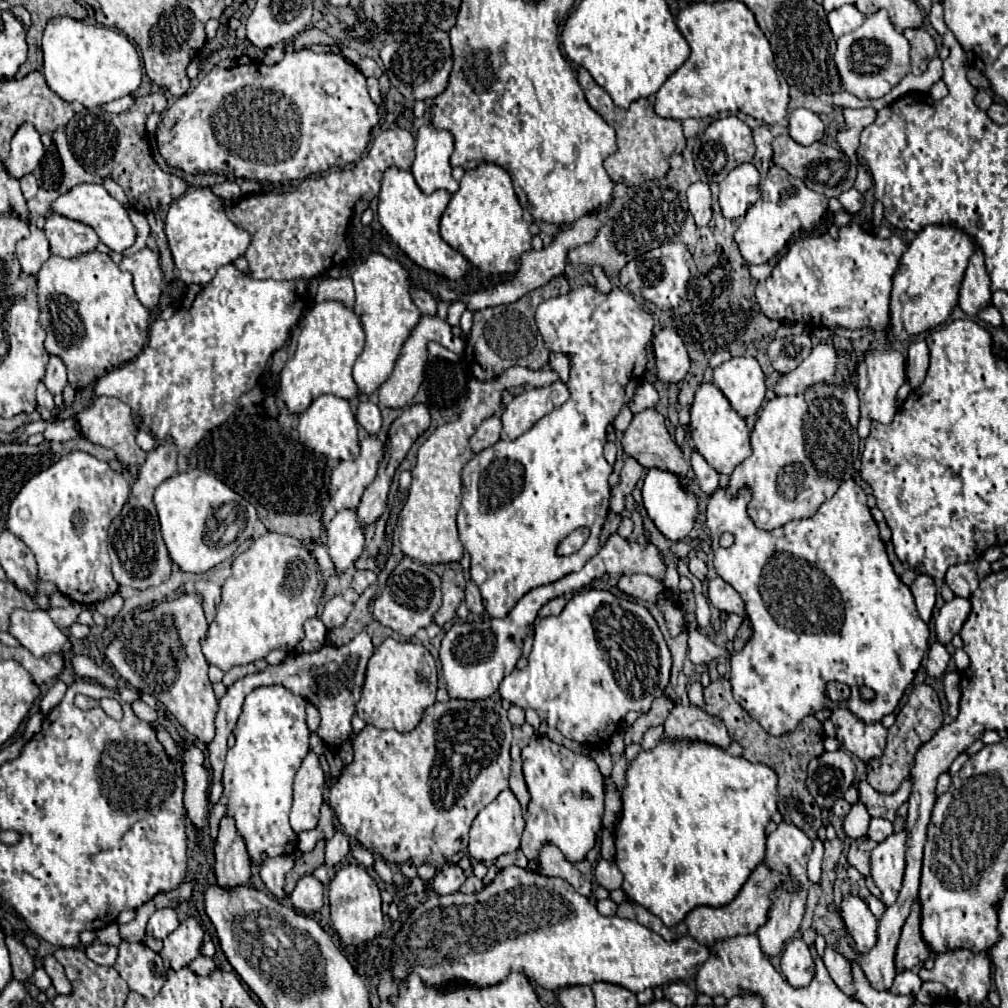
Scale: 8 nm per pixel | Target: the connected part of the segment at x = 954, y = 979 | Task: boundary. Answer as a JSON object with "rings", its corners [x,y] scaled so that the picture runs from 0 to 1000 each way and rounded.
{"rings":[[[960,940],[938,942],[927,948],[927,968],[913,968],[917,974],[927,972],[940,980],[942,988],[950,994],[960,996],[974,996],[982,982],[982,950],[978,944],[964,944]]]}

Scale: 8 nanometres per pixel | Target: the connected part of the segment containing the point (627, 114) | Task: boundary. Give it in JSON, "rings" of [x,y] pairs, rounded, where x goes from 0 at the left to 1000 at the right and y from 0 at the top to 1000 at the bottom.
{"rings":[[[573,67],[573,81],[581,93],[583,103],[611,129],[613,137],[613,149],[601,157],[599,167],[605,173],[609,181],[617,181],[621,185],[633,185],[641,179],[651,179],[661,175],[663,171],[663,157],[667,153],[675,153],[681,145],[677,125],[669,117],[655,117],[649,111],[649,105],[643,97],[633,97],[627,101],[623,109],[613,107],[607,97],[589,81],[589,77],[583,73],[583,69]]]}

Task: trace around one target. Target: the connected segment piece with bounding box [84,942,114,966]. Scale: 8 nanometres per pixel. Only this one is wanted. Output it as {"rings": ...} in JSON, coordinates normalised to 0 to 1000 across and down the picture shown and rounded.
{"rings":[[[91,935],[89,938],[85,938],[85,948],[91,952],[91,954],[95,954],[95,956],[105,956],[105,958],[111,958],[113,956],[113,952],[109,952],[109,948],[105,948],[105,944],[107,944],[109,940],[107,938],[95,938],[95,935]]]}

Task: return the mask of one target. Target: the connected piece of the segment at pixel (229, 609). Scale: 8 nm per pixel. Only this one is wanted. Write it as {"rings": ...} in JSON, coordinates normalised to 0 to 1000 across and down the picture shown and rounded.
{"rings":[[[266,528],[264,532],[254,534],[248,540],[248,544],[236,550],[234,556],[230,558],[230,569],[220,581],[220,597],[216,601],[216,609],[198,637],[200,649],[206,655],[206,659],[212,659],[220,667],[226,667],[232,661],[242,661],[264,653],[264,649],[272,643],[290,645],[302,633],[300,623],[302,617],[313,611],[317,593],[319,593],[317,565],[308,546],[290,532]]]}

